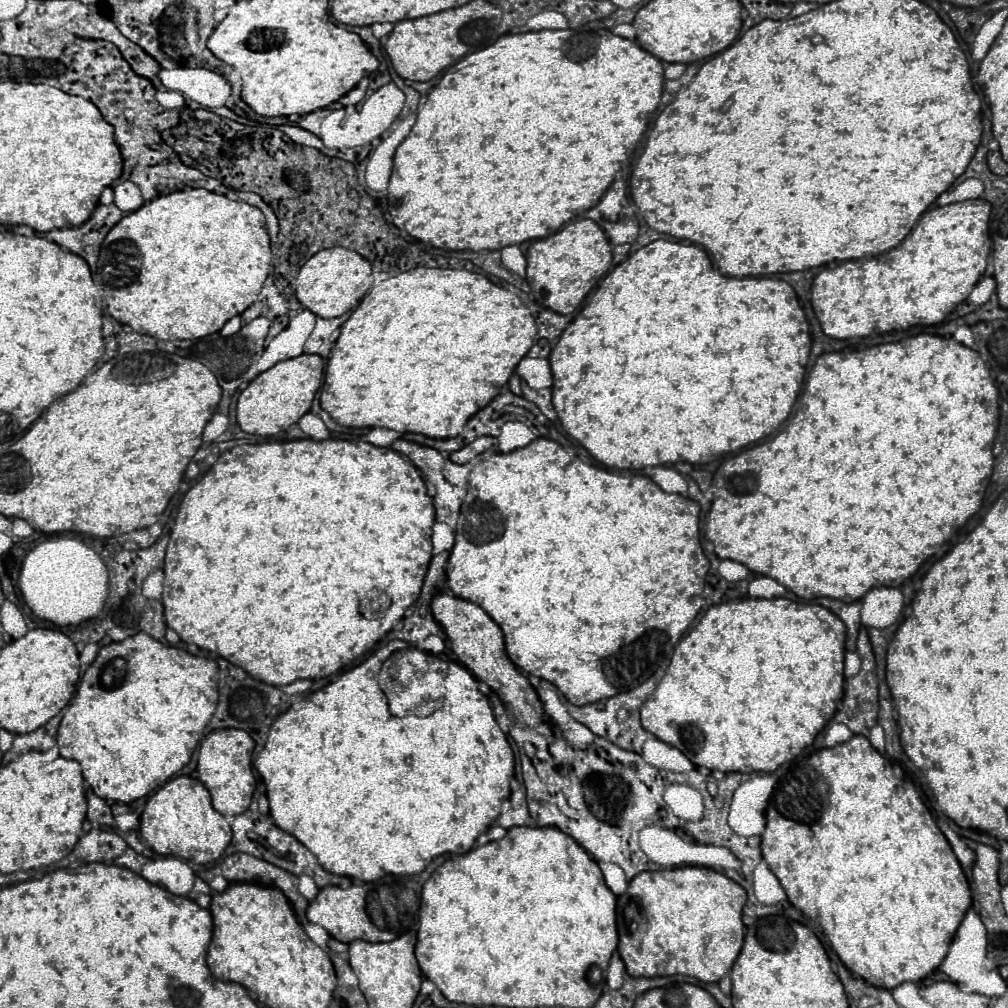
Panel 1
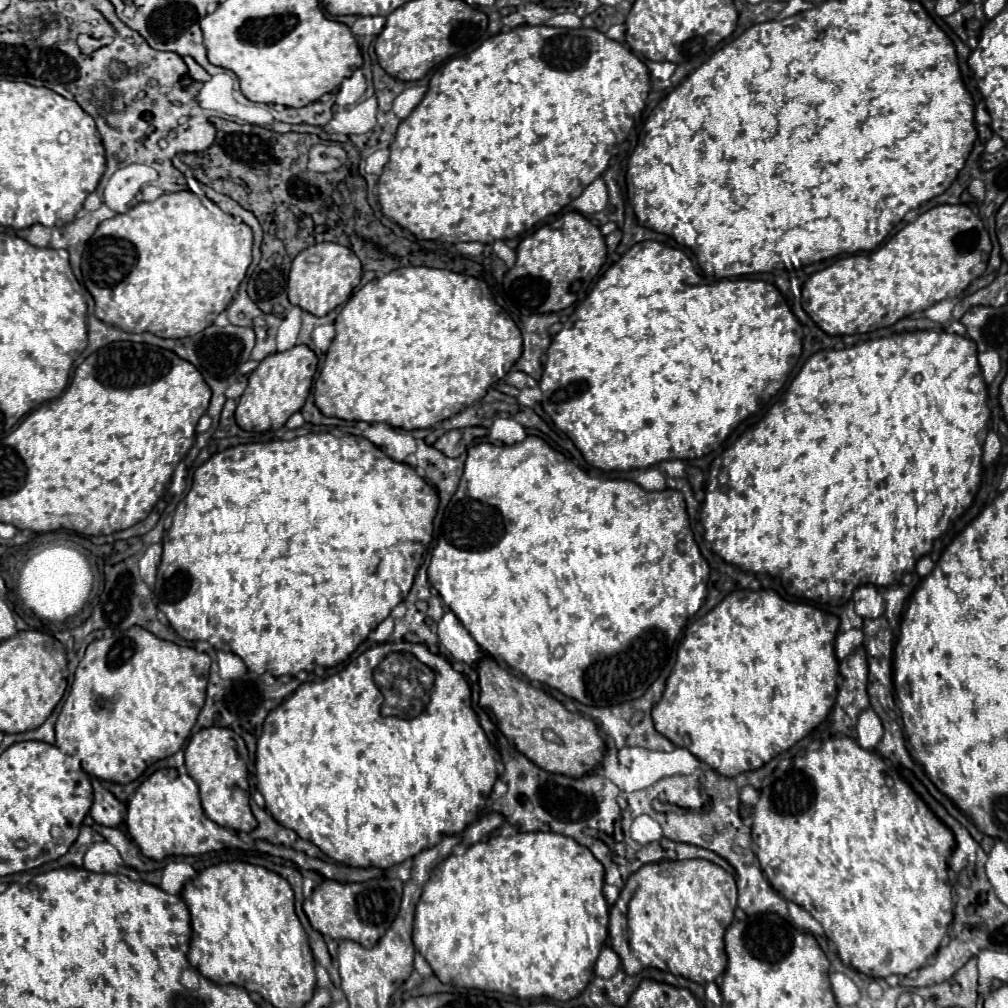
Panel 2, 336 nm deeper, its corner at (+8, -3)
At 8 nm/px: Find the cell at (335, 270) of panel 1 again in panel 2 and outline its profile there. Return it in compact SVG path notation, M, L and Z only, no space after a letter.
M318 243L298 253L292 261L286 292L292 305L298 305L316 317L324 317L350 299L352 291L360 285L360 277L360 259L348 247L336 243Z

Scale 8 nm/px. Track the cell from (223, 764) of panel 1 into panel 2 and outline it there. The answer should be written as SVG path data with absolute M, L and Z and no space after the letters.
M208 727L190 737L186 747L186 769L188 775L200 787L200 799L204 813L218 823L220 827L234 831L252 831L256 827L256 819L250 811L250 795L248 795L248 751L232 729L226 727Z

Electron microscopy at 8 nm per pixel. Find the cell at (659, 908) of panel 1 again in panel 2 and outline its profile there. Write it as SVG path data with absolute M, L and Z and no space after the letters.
M686 859L686 861L660 861L654 865L644 865L626 881L618 901L610 909L610 939L612 949L618 953L622 967L628 975L634 975L646 967L670 971L682 975L700 985L716 981L726 965L724 933L734 919L736 909L736 881L722 867L706 859Z

